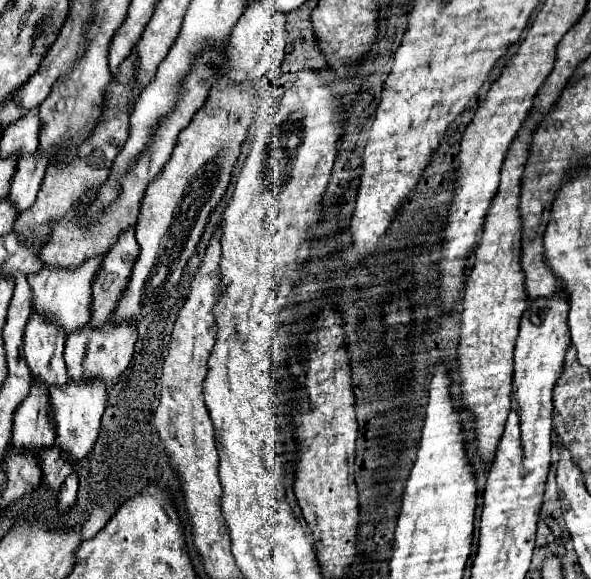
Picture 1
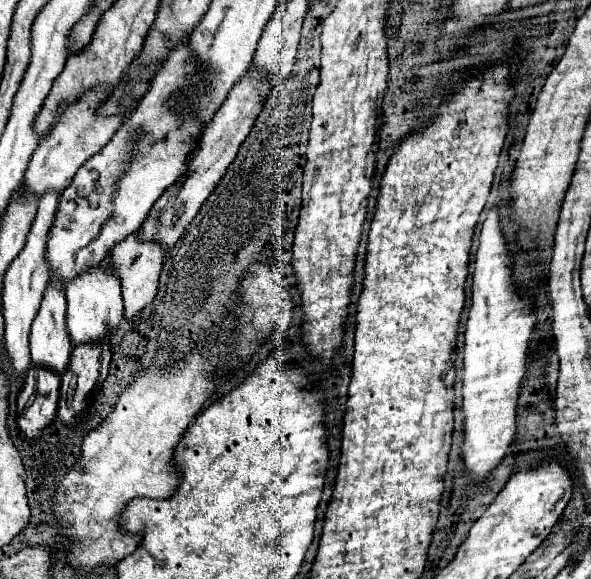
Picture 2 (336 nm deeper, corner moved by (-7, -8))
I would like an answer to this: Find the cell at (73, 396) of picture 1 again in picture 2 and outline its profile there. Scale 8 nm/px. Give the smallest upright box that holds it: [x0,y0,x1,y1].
[66,257,124,343]

